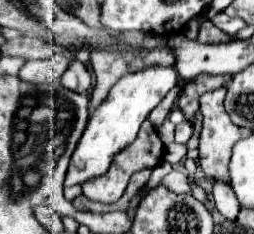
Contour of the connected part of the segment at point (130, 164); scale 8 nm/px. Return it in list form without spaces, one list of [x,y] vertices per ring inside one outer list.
[[[146,120],[146,122],[142,124],[142,130],[140,130],[138,138],[136,138],[126,150],[122,150],[122,152],[114,158],[110,170],[108,170],[106,174],[102,174],[102,176],[98,176],[98,178],[82,184],[84,196],[90,198],[90,200],[94,200],[94,202],[116,202],[116,200],[124,194],[130,176],[132,176],[134,172],[138,172],[138,170],[144,170],[146,166],[154,168],[154,166],[162,160],[162,154],[164,154],[164,144],[162,144],[162,140],[158,138],[156,130],[152,128],[150,120]]]

